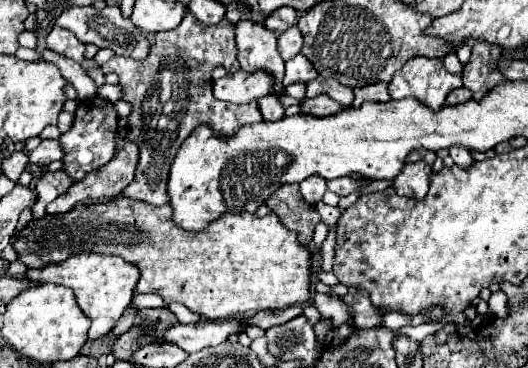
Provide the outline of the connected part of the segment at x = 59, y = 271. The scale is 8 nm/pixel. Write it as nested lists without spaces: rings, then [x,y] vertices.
[[[77,253],[77,255],[71,255],[65,263],[61,261],[61,263],[47,265],[43,271],[29,269],[27,277],[41,281],[41,283],[57,283],[57,285],[73,289],[73,293],[77,297],[77,305],[91,319],[89,339],[99,339],[115,327],[115,323],[121,319],[125,309],[129,307],[135,285],[139,281],[139,269],[121,257],[97,255],[97,253]]]

